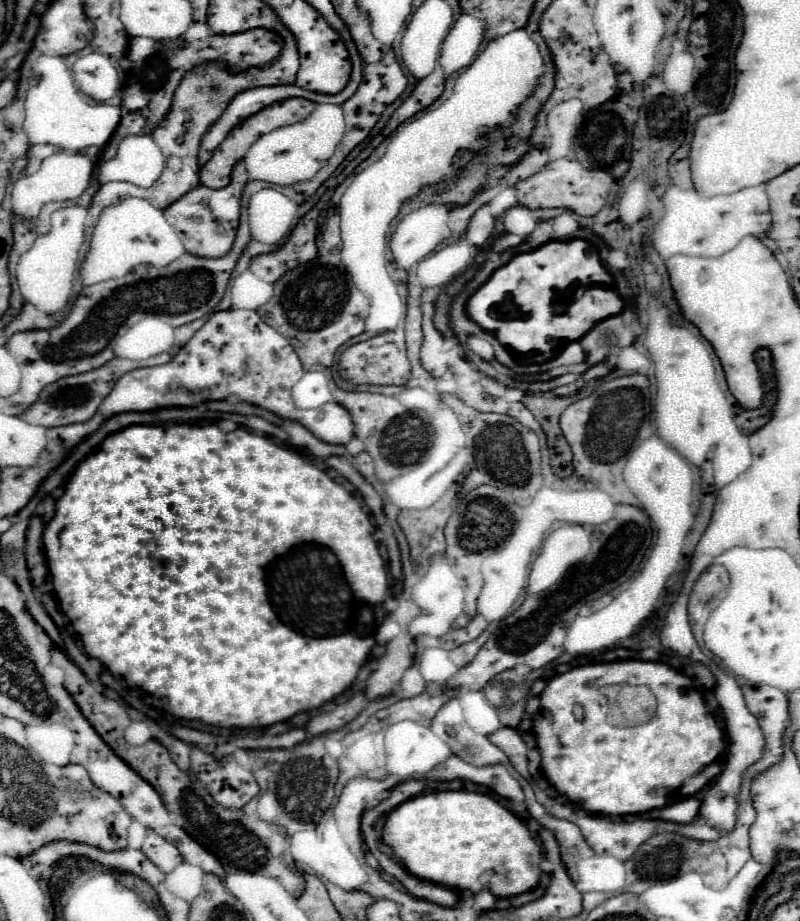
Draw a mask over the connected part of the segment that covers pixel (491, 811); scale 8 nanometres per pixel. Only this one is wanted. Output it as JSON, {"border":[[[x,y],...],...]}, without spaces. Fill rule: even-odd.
{"border":[[[442,791],[442,793],[422,793],[408,801],[402,801],[386,815],[382,827],[382,841],[398,855],[408,873],[418,879],[426,879],[444,887],[454,887],[460,891],[478,893],[486,885],[496,897],[512,897],[530,891],[540,879],[542,849],[530,837],[526,825],[502,807],[496,799],[470,793],[470,791]],[[482,873],[492,873],[486,883],[482,883]]]}

